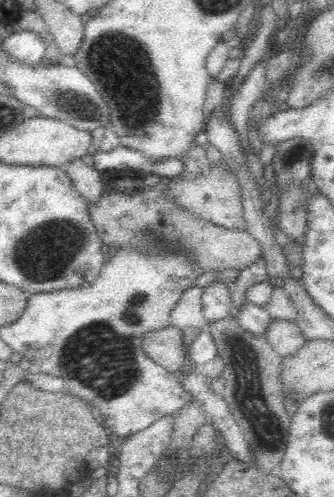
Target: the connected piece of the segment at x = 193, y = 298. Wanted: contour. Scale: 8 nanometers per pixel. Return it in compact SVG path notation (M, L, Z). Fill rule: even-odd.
M194 285L189 287L170 311L172 326L180 328L180 332L184 334L184 356L187 359L189 345L207 326L202 307L202 289L203 287Z

